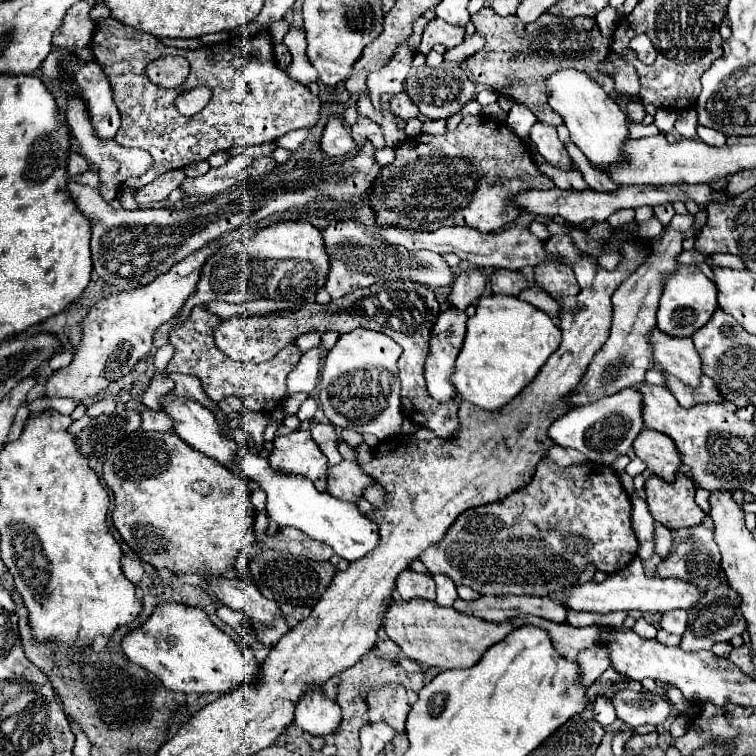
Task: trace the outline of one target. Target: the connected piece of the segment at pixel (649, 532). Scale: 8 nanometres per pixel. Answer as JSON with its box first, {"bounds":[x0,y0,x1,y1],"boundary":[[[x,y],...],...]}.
{"bounds":[632,493,654,541],"boundary":[[[636,493],[632,495],[632,529],[638,541],[654,541],[654,519],[648,511],[646,501]]]}

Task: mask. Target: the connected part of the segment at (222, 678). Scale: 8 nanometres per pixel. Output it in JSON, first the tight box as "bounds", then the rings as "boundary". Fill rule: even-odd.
{"bounds":[120,601,260,695],"boundary":[[[170,601],[156,605],[148,621],[128,633],[120,647],[132,663],[154,673],[166,689],[182,693],[222,695],[246,681],[256,681],[260,669],[260,663],[220,631],[202,609]]]}

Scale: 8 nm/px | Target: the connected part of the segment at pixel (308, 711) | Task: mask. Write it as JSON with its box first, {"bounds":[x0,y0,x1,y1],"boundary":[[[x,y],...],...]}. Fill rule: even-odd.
{"bounds":[294,689,342,737],"boundary":[[[308,689],[302,701],[296,705],[296,719],[294,723],[318,737],[326,737],[336,733],[342,723],[342,713],[336,701],[330,701],[322,689]]]}

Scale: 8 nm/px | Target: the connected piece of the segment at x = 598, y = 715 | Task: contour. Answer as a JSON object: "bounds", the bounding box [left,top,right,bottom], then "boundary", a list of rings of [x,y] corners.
{"bounds":[593,696,616,726],"boundary":[[[597,696],[594,700],[593,719],[602,726],[612,724],[616,719],[616,713],[606,696]]]}

